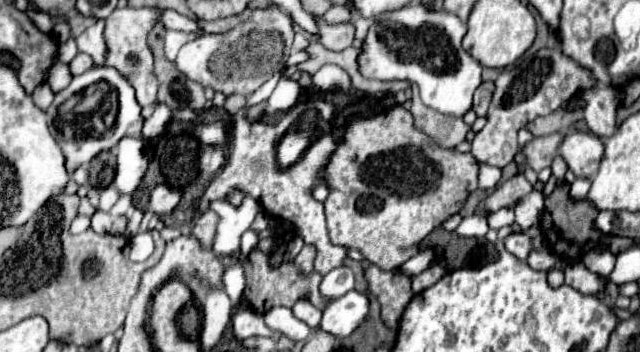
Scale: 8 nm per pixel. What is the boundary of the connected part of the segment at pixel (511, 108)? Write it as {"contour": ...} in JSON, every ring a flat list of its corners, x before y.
{"contour":[[546,47,530,59,520,59,518,67,514,65,512,69,502,71,496,79,496,91,486,115,488,123,472,141,474,157,480,163,492,167,506,167,510,161,514,161,514,155,518,153,516,133,520,131,520,127,526,127,540,115,550,115,564,101,592,87,596,87,592,71,576,65,576,61,566,57,558,47]]}

